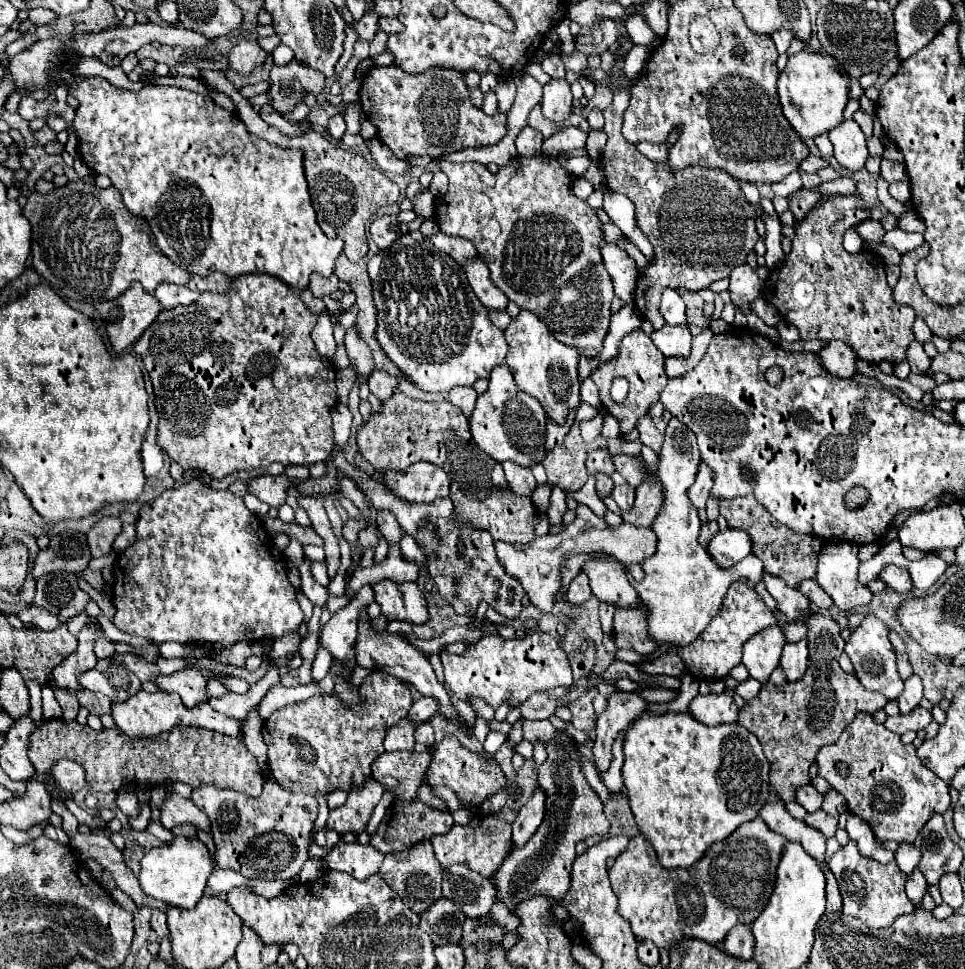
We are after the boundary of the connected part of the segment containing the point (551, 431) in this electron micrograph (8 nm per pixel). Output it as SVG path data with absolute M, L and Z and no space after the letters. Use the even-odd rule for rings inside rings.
M570 410L568 412L564 424L558 424L552 418L548 418L548 424L546 424L546 444L544 444L546 446L546 452L552 450L556 444L560 444L564 440L564 436L568 434L570 426L574 424L574 420L576 420L576 410Z

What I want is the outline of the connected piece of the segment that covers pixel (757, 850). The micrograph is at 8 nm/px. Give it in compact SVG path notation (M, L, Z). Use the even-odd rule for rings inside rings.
M758 816L750 820L748 824L742 824L726 840L712 844L706 850L706 854L688 870L682 870L682 868L666 870L660 866L652 844L642 834L636 834L630 840L626 852L622 852L616 858L616 864L608 870L612 890L620 902L618 910L630 922L632 932L638 938L648 938L658 948L668 948L686 938L700 938L708 944L718 946L726 938L732 926L740 922L752 924L758 918L760 910L764 910L764 906L768 904L768 898L772 894L772 886L776 880L776 860L780 858L780 850L784 842L786 838L772 832L764 824L764 820Z

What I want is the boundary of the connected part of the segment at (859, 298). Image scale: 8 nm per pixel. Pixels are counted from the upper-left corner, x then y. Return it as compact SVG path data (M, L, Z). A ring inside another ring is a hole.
M822 196L820 202L818 202L818 204L816 204L816 206L814 206L814 208L812 208L802 220L794 222L796 236L794 236L794 240L792 240L792 252L790 252L788 258L784 258L784 262L782 262L780 266L776 266L776 270L770 270L770 276L768 276L768 280L766 280L766 288L764 288L762 296L764 296L764 298L766 298L766 300L768 300L768 302L780 312L780 316L782 316L784 320L788 320L792 326L798 328L802 340L824 340L824 342L830 342L830 340L842 340L844 344L852 346L852 348L858 352L858 356L860 356L862 360L866 360L866 362L870 362L870 364L878 364L878 362L882 362L882 360L896 364L896 362L906 360L906 348L908 348L910 342L914 340L912 324L914 324L914 320L916 320L916 314L914 314L914 310L912 310L910 306L902 306L902 304L894 302L892 290L890 290L890 286L886 284L884 262L878 258L878 254L874 254L874 252L848 254L848 252L844 250L844 246L842 246L842 234L844 234L849 228L858 226L858 224L862 224L862 222L866 222L868 218L870 218L868 204L866 204L860 196Z

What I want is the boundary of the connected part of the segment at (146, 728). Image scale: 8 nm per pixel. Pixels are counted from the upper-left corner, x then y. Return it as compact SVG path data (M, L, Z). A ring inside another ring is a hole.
M138 692L132 698L128 698L126 702L116 702L116 704L112 704L112 718L114 718L116 726L132 738L158 736L158 734L172 730L174 726L198 726L198 728L222 732L226 736L238 736L238 732L240 732L240 722L230 720L230 718L214 712L208 702L202 702L202 704L188 708L188 706L184 706L184 702L180 700L178 694L168 694L168 692L154 692L154 694Z

